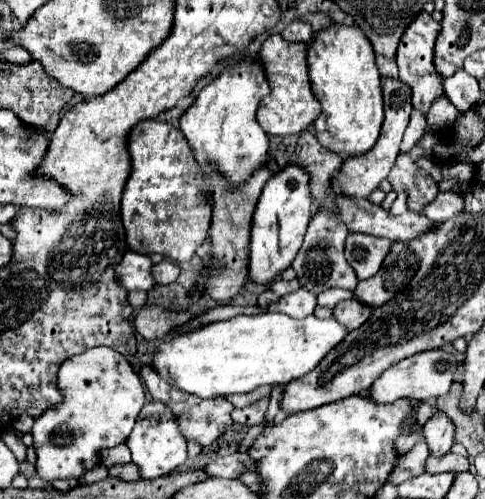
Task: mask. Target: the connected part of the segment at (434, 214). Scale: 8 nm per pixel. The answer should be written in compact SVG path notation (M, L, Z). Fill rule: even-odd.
M441 191L437 195L437 199L433 203L429 203L429 207L425 207L425 215L427 219L435 221L435 223L443 223L447 219L453 219L455 215L463 213L465 203L463 203L463 195L455 193L455 191Z

